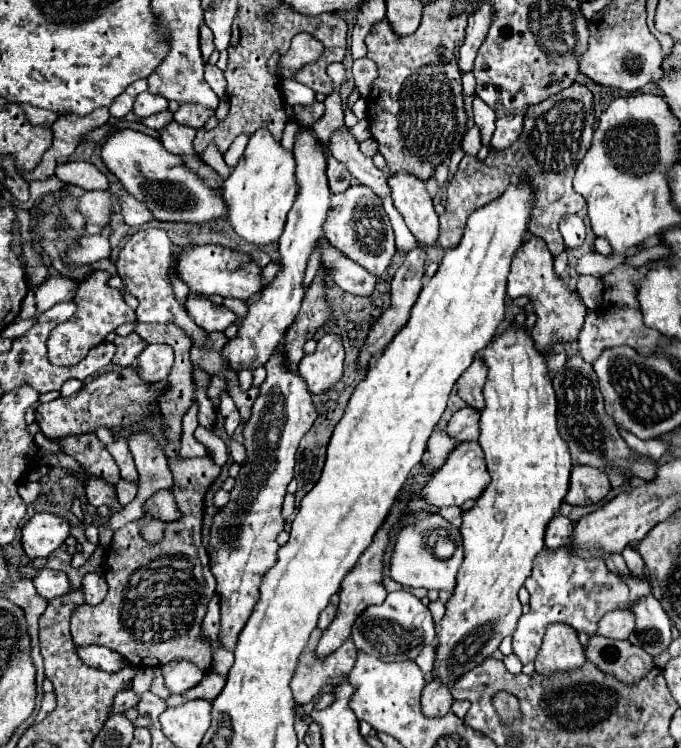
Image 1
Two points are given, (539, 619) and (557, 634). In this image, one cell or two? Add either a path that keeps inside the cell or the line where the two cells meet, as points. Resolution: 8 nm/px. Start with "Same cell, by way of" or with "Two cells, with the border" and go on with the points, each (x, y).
Two cells, with the border (533, 663), (538, 656), (546, 629), (551, 624), (568, 624), (578, 631)

